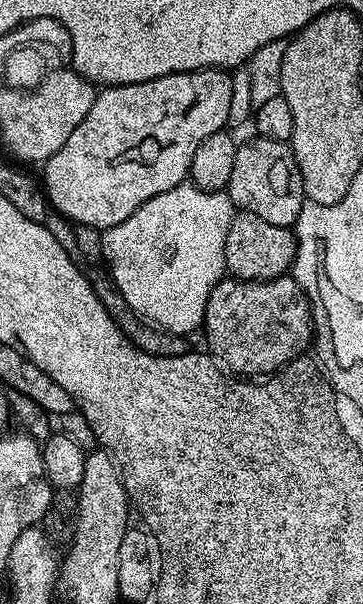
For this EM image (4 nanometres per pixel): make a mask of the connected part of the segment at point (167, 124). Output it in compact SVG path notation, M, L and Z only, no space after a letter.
M200 68L194 72L172 72L147 82L102 87L94 95L91 110L87 110L83 122L79 122L79 126L75 126L75 130L71 130L71 136L67 138L67 142L63 142L63 146L59 146L57 153L44 161L45 184L43 180L43 191L53 211L60 212L68 221L77 226L85 224L98 230L114 228L119 222L131 218L131 214L135 214L135 210L139 210L139 206L143 206L151 198L186 183L189 167L195 158L195 150L199 150L199 146L203 146L203 142L207 138L211 138L211 134L222 131L228 125L225 123L228 122L229 111L233 108L233 80L229 76L232 75L220 68Z

